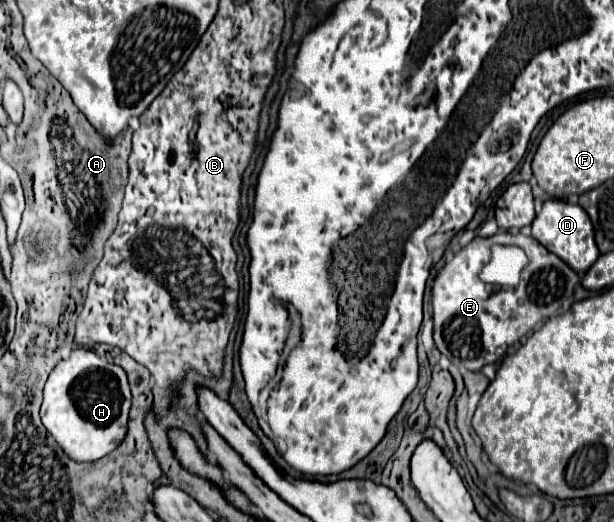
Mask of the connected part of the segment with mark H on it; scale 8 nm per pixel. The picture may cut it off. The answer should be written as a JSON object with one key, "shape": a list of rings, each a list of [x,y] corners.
{"shape":[[[77,347],[69,359],[55,365],[45,383],[41,423],[73,461],[97,461],[125,439],[131,399],[127,373],[119,365],[101,361],[91,349]]]}

